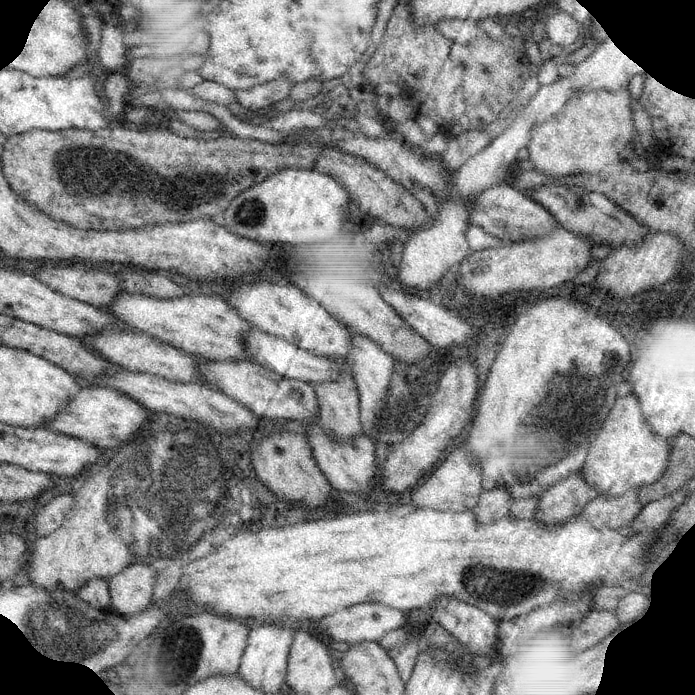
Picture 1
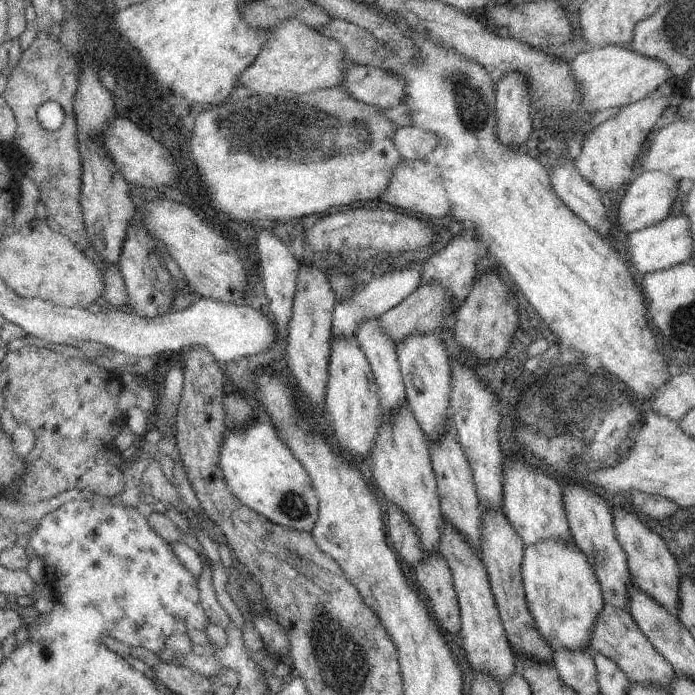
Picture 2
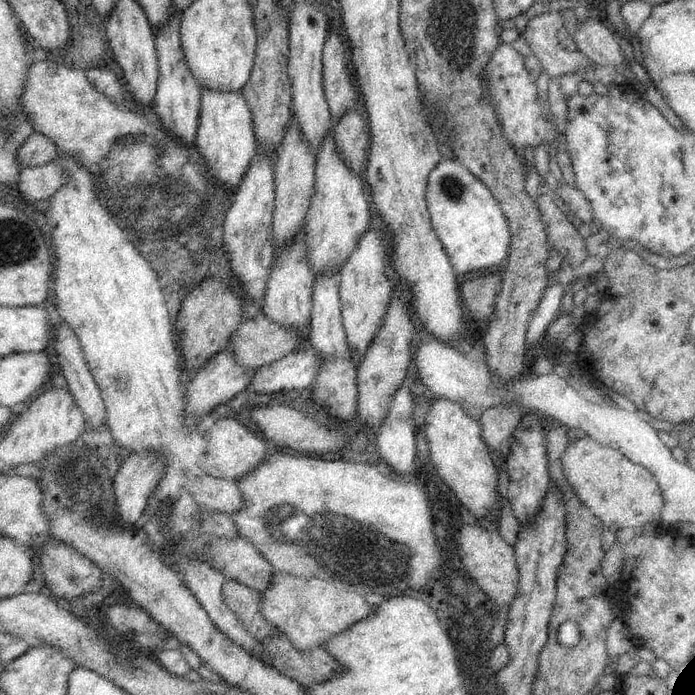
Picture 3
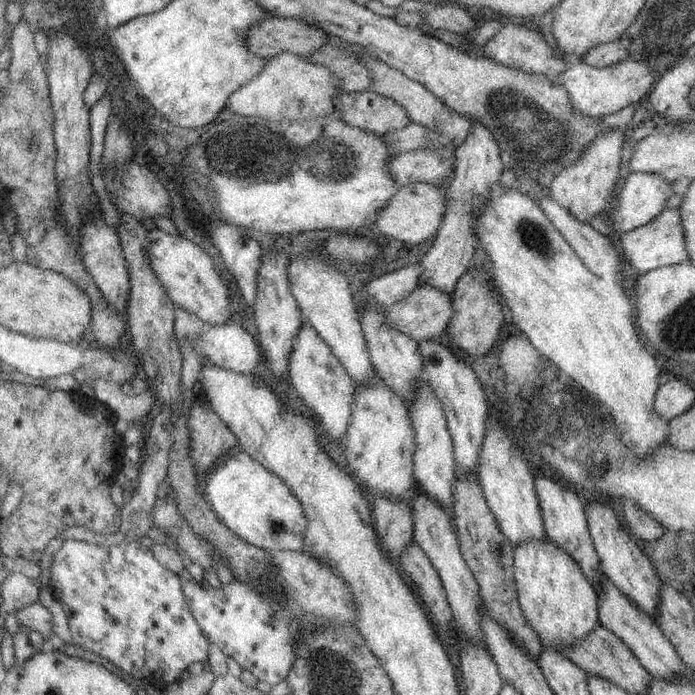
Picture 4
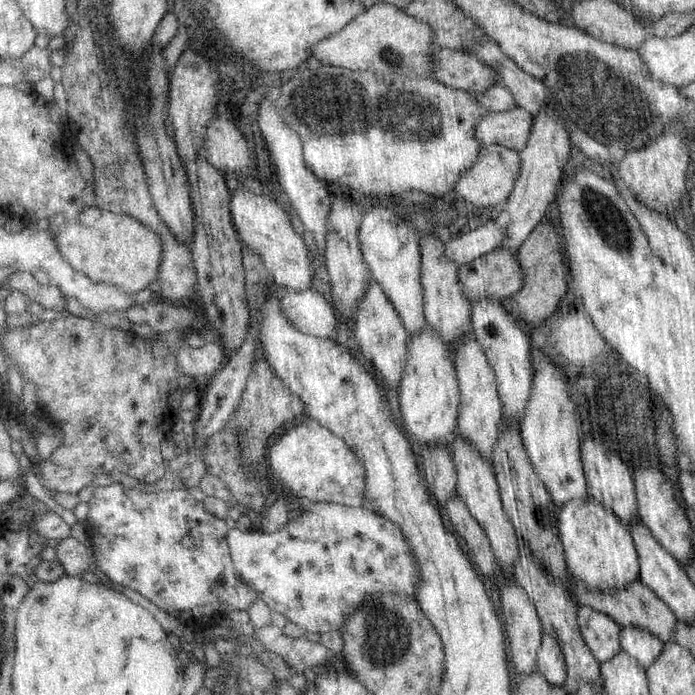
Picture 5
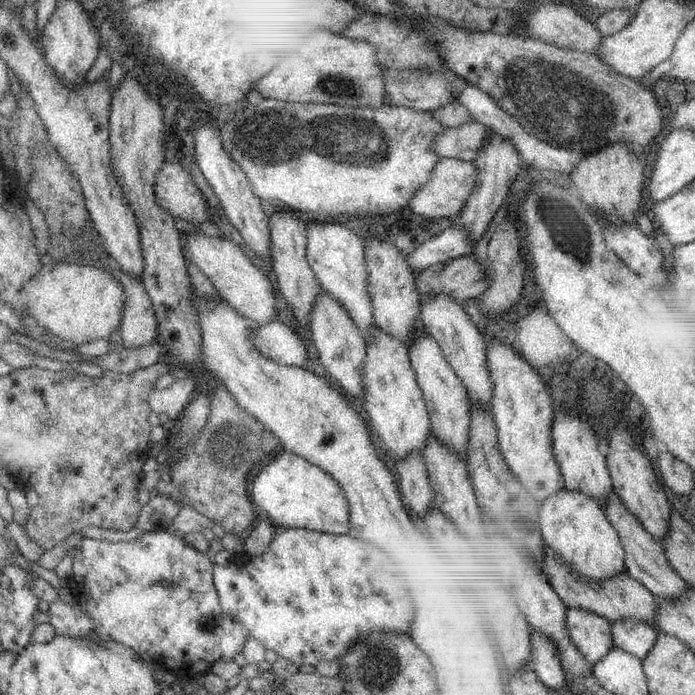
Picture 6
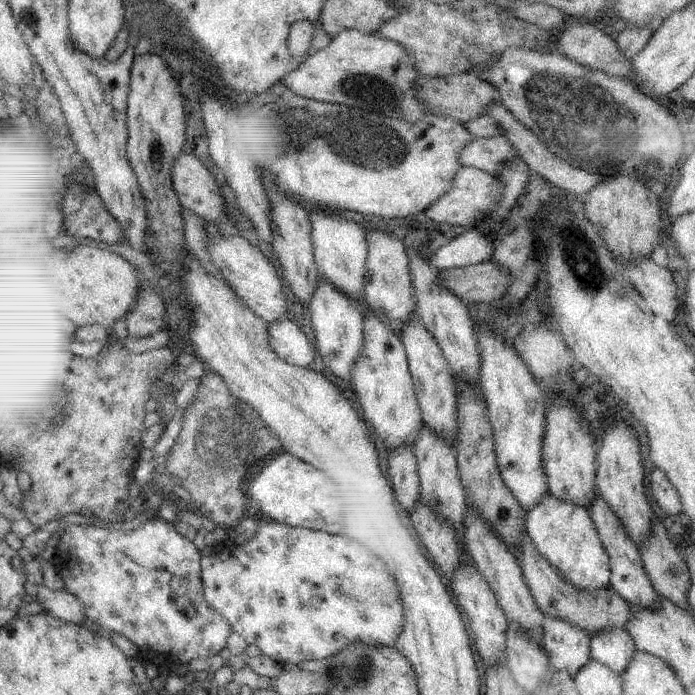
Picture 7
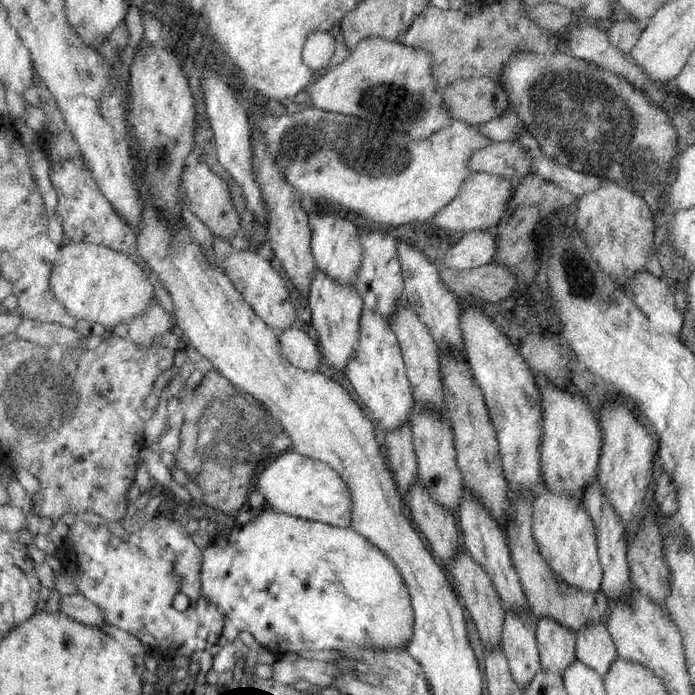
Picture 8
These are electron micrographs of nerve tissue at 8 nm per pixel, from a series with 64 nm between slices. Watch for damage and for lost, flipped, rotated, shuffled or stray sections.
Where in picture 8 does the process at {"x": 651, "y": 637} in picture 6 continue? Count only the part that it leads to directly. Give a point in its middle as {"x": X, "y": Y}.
{"x": 594, "y": 647}

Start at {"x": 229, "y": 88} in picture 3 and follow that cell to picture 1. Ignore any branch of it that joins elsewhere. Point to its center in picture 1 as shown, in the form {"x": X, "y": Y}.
{"x": 16, "y": 387}

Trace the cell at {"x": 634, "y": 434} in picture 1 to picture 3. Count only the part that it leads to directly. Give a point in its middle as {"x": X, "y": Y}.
{"x": 307, "y": 610}

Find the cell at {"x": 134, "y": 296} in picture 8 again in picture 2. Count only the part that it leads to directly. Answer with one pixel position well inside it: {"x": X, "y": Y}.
{"x": 36, "y": 262}

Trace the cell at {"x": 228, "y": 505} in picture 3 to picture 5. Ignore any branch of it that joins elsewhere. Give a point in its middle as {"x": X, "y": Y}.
{"x": 514, "y": 130}

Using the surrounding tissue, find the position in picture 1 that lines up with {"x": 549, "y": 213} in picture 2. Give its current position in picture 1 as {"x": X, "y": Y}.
{"x": 350, "y": 590}

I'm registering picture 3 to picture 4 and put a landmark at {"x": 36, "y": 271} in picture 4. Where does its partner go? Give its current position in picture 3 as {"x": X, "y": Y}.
{"x": 597, "y": 508}

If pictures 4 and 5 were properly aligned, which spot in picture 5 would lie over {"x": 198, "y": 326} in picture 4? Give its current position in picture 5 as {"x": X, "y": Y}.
{"x": 269, "y": 285}

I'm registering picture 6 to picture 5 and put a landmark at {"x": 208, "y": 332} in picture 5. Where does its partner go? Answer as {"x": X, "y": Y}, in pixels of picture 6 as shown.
{"x": 169, "y": 368}

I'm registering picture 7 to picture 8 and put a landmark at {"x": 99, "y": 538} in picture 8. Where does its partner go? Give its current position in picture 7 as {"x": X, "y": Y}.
{"x": 95, "y": 542}

